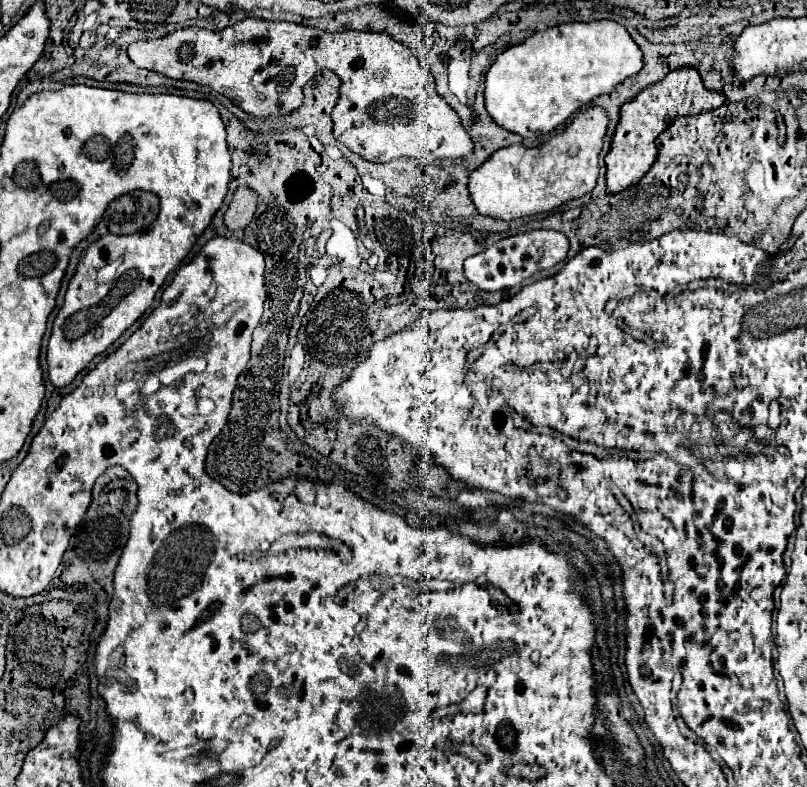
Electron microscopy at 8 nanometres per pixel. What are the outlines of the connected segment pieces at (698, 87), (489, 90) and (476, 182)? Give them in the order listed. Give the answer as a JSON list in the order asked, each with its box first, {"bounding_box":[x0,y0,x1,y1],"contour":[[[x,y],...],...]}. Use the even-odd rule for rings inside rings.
[{"bounding_box":[606,68,724,194],"contour":[[[678,68],[662,82],[648,86],[640,92],[640,96],[626,102],[620,112],[620,124],[612,140],[612,150],[606,154],[606,192],[618,194],[644,178],[658,158],[658,146],[654,144],[656,138],[678,116],[694,116],[704,110],[716,110],[724,104],[724,100],[724,94],[704,88],[702,78],[694,68]]]},{"bounding_box":[486,20,642,138],"contour":[[[594,20],[594,22],[570,22],[546,28],[526,38],[522,44],[504,50],[490,70],[486,72],[486,110],[502,128],[520,134],[522,138],[538,138],[554,128],[562,126],[582,104],[592,102],[596,96],[612,92],[628,76],[642,70],[642,50],[632,40],[628,30],[614,20]]]},{"bounding_box":[468,106,608,220],"contour":[[[594,106],[582,110],[564,132],[552,136],[542,146],[526,148],[514,144],[496,150],[490,160],[470,174],[468,188],[478,212],[500,220],[514,220],[520,216],[550,212],[592,192],[598,178],[598,156],[602,152],[608,122],[606,110]]]}]

